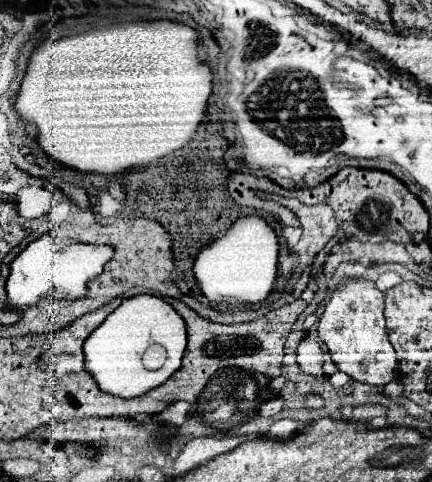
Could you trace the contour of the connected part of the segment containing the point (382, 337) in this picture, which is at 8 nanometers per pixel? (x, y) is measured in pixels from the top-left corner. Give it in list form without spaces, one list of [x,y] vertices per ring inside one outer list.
[[[348,279],[332,293],[318,327],[320,339],[326,343],[334,365],[354,381],[368,385],[388,385],[398,377],[398,359],[390,345],[384,323],[384,293],[372,281]]]

